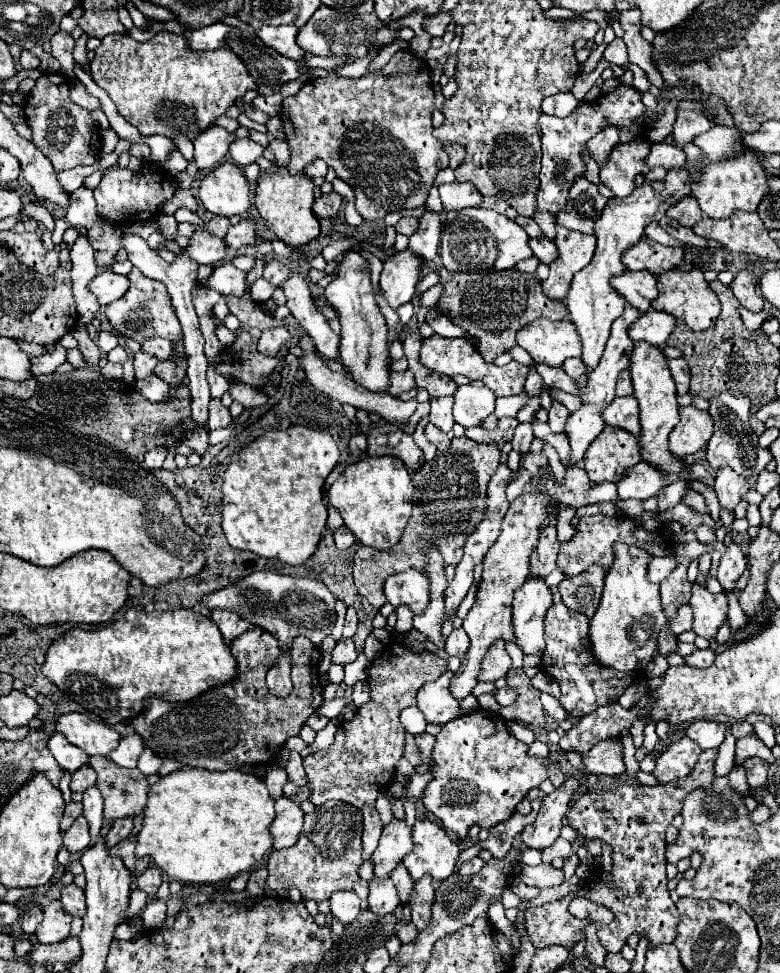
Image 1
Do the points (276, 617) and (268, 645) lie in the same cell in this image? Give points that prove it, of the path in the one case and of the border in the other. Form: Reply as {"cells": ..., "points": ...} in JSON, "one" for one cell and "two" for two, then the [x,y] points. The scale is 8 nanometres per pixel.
{"cells":"two","points":[[251,626],[259,625],[266,629],[266,631],[272,632],[272,635],[279,639],[279,646],[283,652],[279,662],[266,675],[267,685]]}

